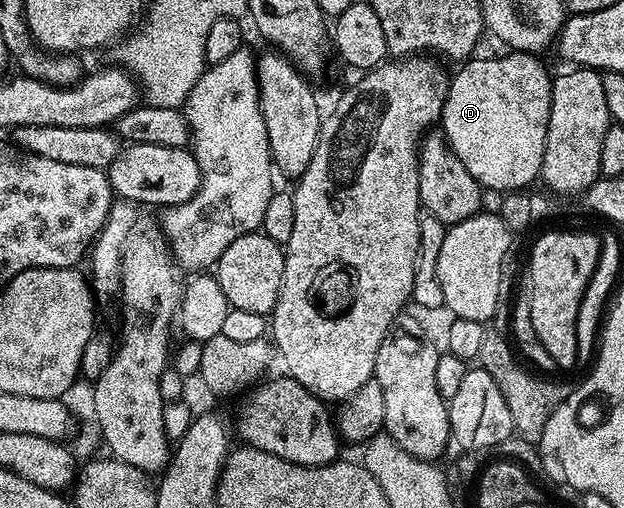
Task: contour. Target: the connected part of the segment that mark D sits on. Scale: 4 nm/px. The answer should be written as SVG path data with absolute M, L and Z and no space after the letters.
M505 51L502 57L477 57L466 60L460 66L461 69L457 74L452 74L451 80L448 82L445 91L445 106L441 112L441 119L439 122L440 128L443 130L445 140L449 142L450 147L453 148L455 156L461 160L463 167L467 167L467 171L471 171L473 178L481 184L486 190L501 189L500 191L521 191L534 180L539 177L539 170L541 168L541 155L543 147L545 146L545 135L547 133L547 123L549 122L549 112L551 111L551 91L553 90L553 82L551 80L551 73L545 70L545 65L540 61L540 56L531 53L522 53L520 51Z

